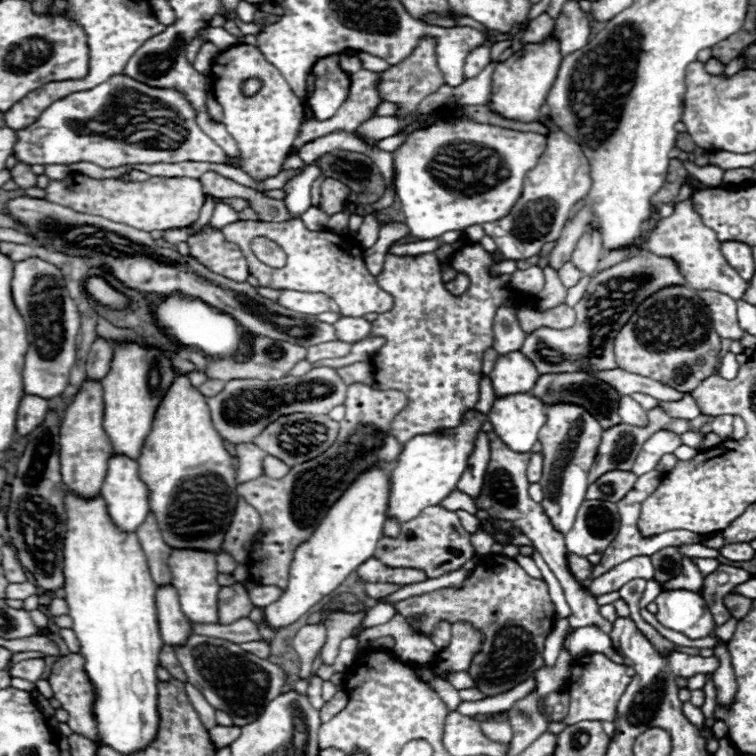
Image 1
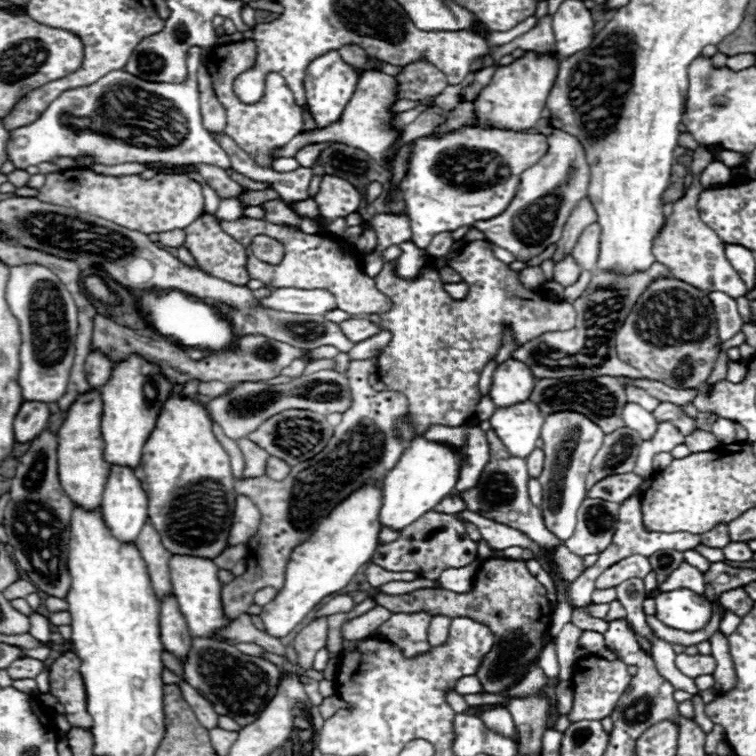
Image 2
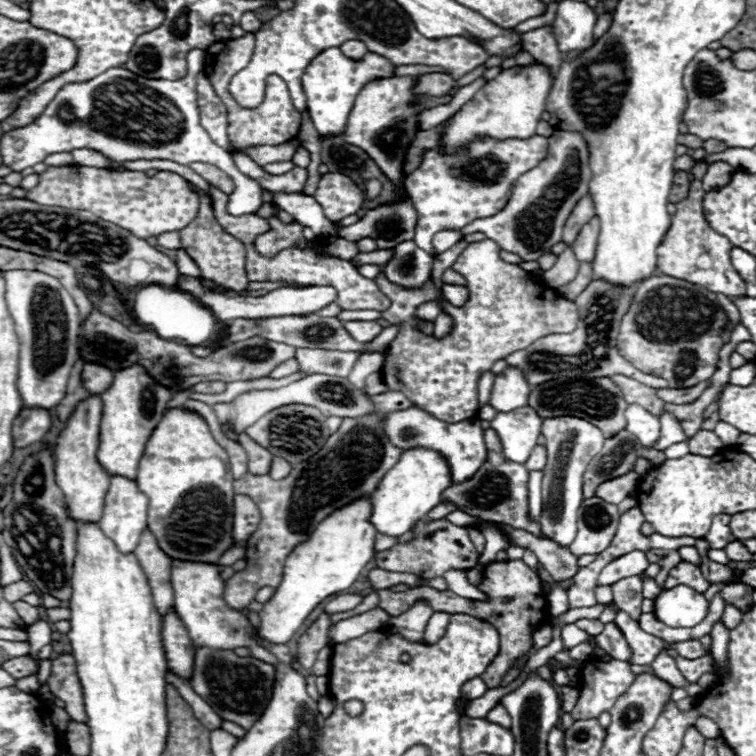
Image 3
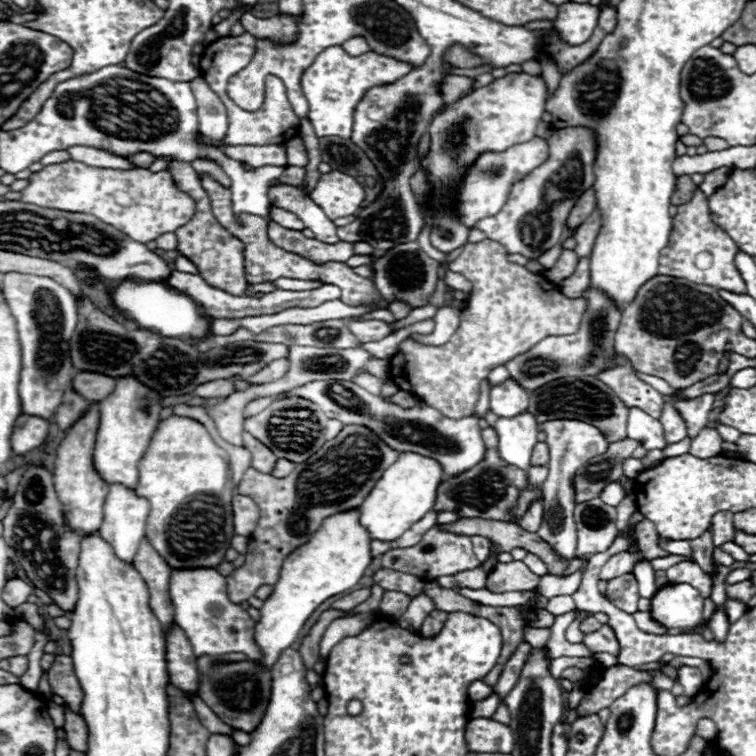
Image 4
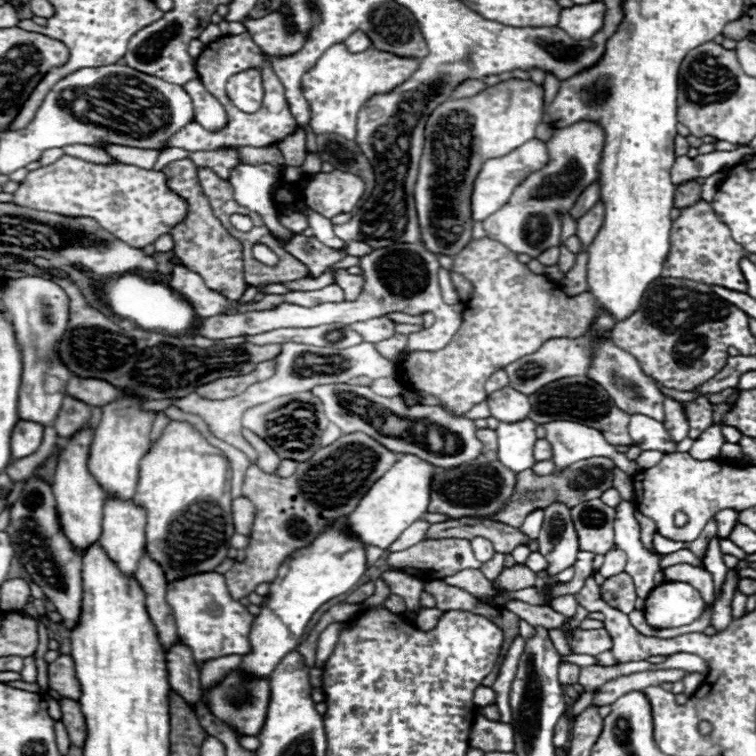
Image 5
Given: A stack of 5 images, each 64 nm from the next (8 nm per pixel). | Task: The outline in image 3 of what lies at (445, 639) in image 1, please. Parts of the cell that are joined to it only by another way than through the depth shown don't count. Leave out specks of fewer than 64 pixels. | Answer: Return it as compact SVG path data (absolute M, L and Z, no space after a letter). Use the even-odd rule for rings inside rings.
M434 612L433 616L430 616L428 624L426 624L426 630L424 630L424 640L426 642L436 642L442 638L446 626L448 626L450 615L444 612Z

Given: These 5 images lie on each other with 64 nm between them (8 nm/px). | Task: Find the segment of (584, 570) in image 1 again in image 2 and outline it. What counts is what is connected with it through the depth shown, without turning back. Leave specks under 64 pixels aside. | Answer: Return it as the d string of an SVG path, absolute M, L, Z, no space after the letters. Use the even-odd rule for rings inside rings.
M564 544L562 546L556 546L554 550L540 548L540 552L542 552L542 558L548 562L550 570L562 582L576 580L578 574L586 568L584 562L582 562L582 558L576 558L576 554L572 554Z

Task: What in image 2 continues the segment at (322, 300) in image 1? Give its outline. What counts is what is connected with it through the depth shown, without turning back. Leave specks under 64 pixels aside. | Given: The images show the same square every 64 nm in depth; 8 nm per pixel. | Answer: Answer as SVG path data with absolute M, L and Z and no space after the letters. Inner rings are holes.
M276 288L270 296L260 300L260 306L292 314L324 314L336 308L336 298L328 290Z

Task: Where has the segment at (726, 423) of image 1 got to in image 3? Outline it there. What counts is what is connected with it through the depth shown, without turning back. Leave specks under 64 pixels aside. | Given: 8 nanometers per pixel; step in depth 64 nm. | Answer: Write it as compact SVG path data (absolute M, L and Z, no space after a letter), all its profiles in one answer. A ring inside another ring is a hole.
M722 420L716 424L714 432L718 434L718 438L720 438L724 444L730 444L730 446L734 446L736 438L740 436L740 432L738 432L732 424L726 424L726 422L722 422Z

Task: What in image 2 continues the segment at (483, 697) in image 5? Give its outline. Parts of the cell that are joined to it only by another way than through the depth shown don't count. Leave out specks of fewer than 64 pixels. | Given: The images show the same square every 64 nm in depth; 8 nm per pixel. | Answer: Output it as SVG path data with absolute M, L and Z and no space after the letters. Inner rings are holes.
M472 676L472 678L462 678L462 682L456 682L456 692L466 696L466 694L478 694L484 690L482 690L480 680L476 676Z

